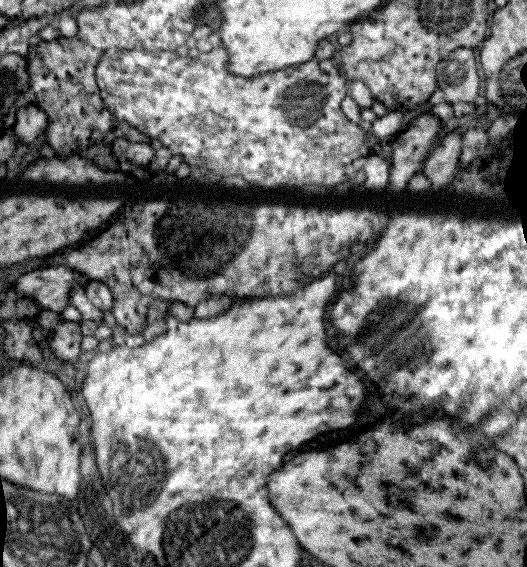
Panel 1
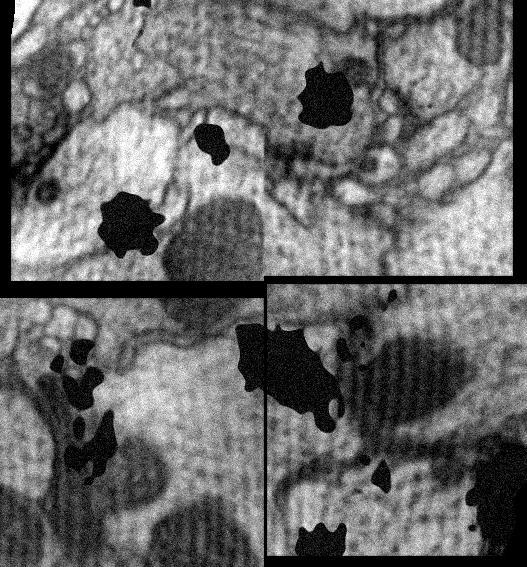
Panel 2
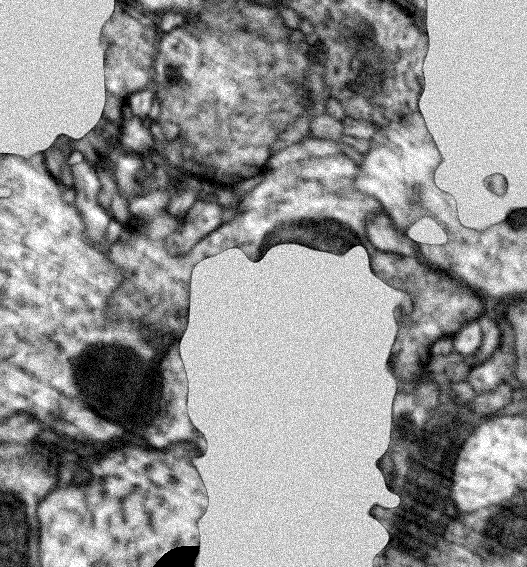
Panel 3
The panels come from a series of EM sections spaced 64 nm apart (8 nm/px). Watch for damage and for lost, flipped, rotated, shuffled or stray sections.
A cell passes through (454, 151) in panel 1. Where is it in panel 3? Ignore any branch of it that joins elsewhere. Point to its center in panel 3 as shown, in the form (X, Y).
(95, 220)

